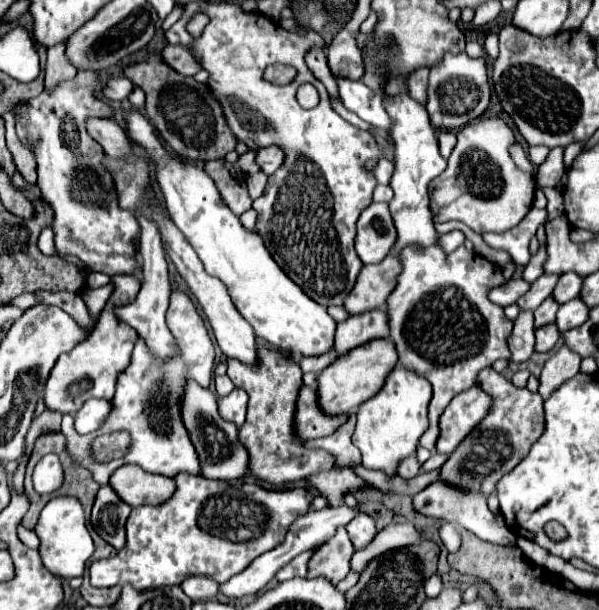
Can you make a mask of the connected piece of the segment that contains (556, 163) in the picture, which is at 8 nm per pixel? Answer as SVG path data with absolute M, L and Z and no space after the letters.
M552 148L550 156L546 158L546 162L536 170L538 186L542 186L542 188L558 186L562 174L566 172L566 168L562 164L562 152L564 152L564 148Z

